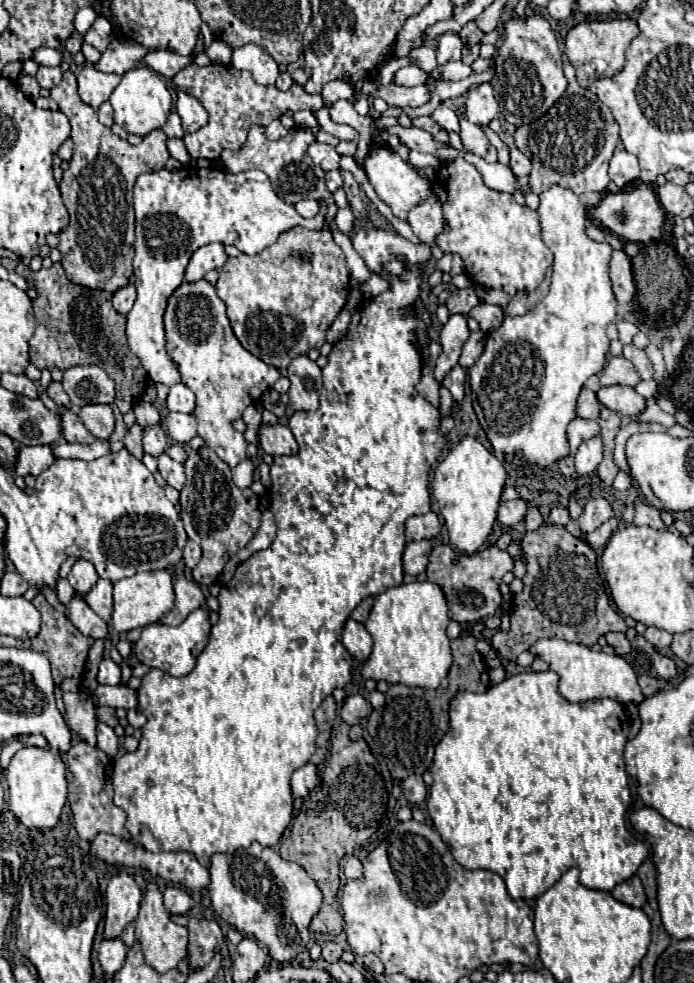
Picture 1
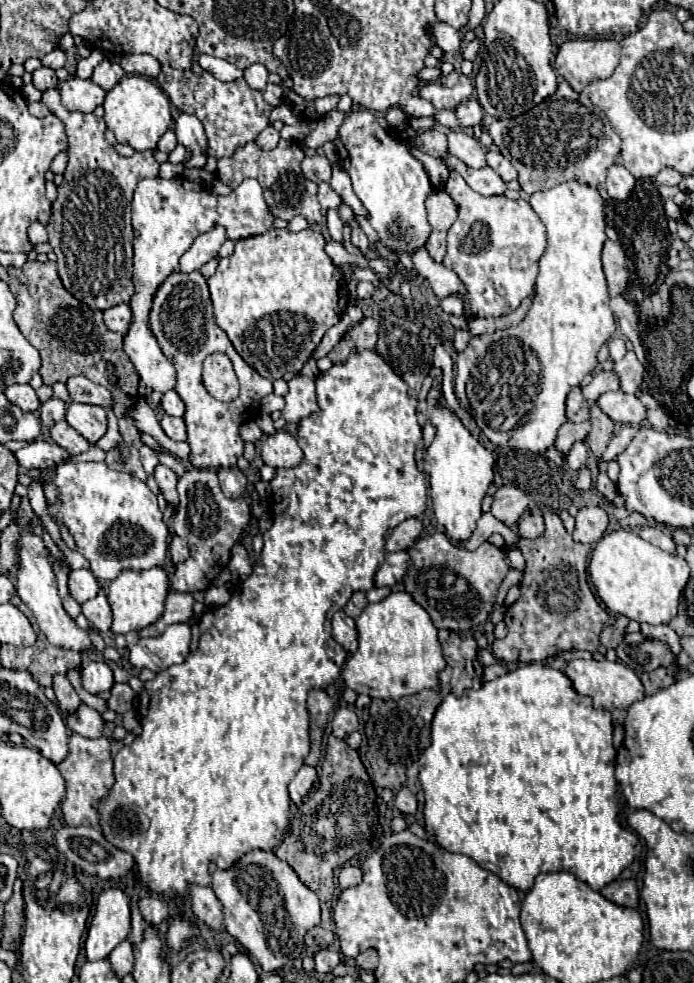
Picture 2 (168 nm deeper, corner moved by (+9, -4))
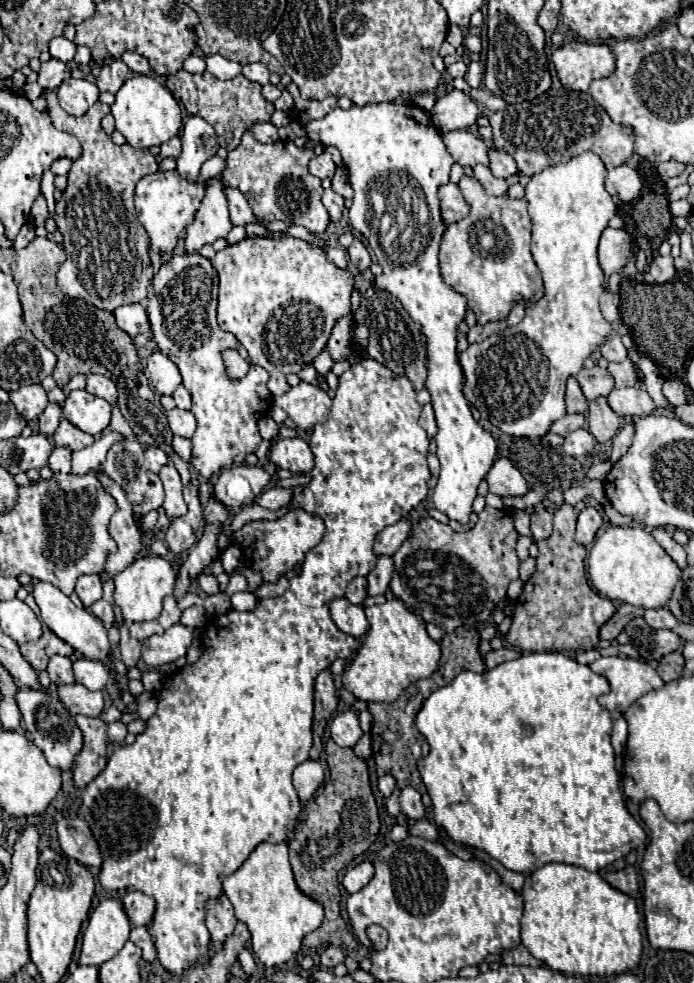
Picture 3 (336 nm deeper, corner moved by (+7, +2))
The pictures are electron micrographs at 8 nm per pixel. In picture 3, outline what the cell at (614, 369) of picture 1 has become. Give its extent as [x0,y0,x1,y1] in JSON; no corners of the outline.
[576,366,614,400]

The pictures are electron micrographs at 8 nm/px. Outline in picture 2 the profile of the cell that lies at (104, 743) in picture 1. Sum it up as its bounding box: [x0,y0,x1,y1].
[64,704,104,738]

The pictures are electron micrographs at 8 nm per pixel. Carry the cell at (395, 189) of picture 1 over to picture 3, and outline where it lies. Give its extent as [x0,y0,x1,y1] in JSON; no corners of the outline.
[304,102,496,524]

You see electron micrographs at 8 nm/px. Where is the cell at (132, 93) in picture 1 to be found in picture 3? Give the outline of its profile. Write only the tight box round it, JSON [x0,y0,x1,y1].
[110,74,182,148]

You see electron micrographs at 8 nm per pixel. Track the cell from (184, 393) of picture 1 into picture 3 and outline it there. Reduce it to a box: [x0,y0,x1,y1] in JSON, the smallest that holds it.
[172,386,192,410]

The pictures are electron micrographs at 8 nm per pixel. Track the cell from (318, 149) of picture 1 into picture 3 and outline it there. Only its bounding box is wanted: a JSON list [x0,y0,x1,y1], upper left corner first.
[310,152,334,180]

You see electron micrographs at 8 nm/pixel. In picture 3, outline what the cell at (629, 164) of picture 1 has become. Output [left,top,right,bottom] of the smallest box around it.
[606,164,640,202]

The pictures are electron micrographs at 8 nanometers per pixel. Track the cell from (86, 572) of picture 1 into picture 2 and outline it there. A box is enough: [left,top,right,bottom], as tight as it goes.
[68,570,100,604]

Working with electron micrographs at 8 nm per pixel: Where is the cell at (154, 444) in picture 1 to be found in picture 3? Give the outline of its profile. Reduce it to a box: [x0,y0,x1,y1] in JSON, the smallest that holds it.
[144,446,168,474]

